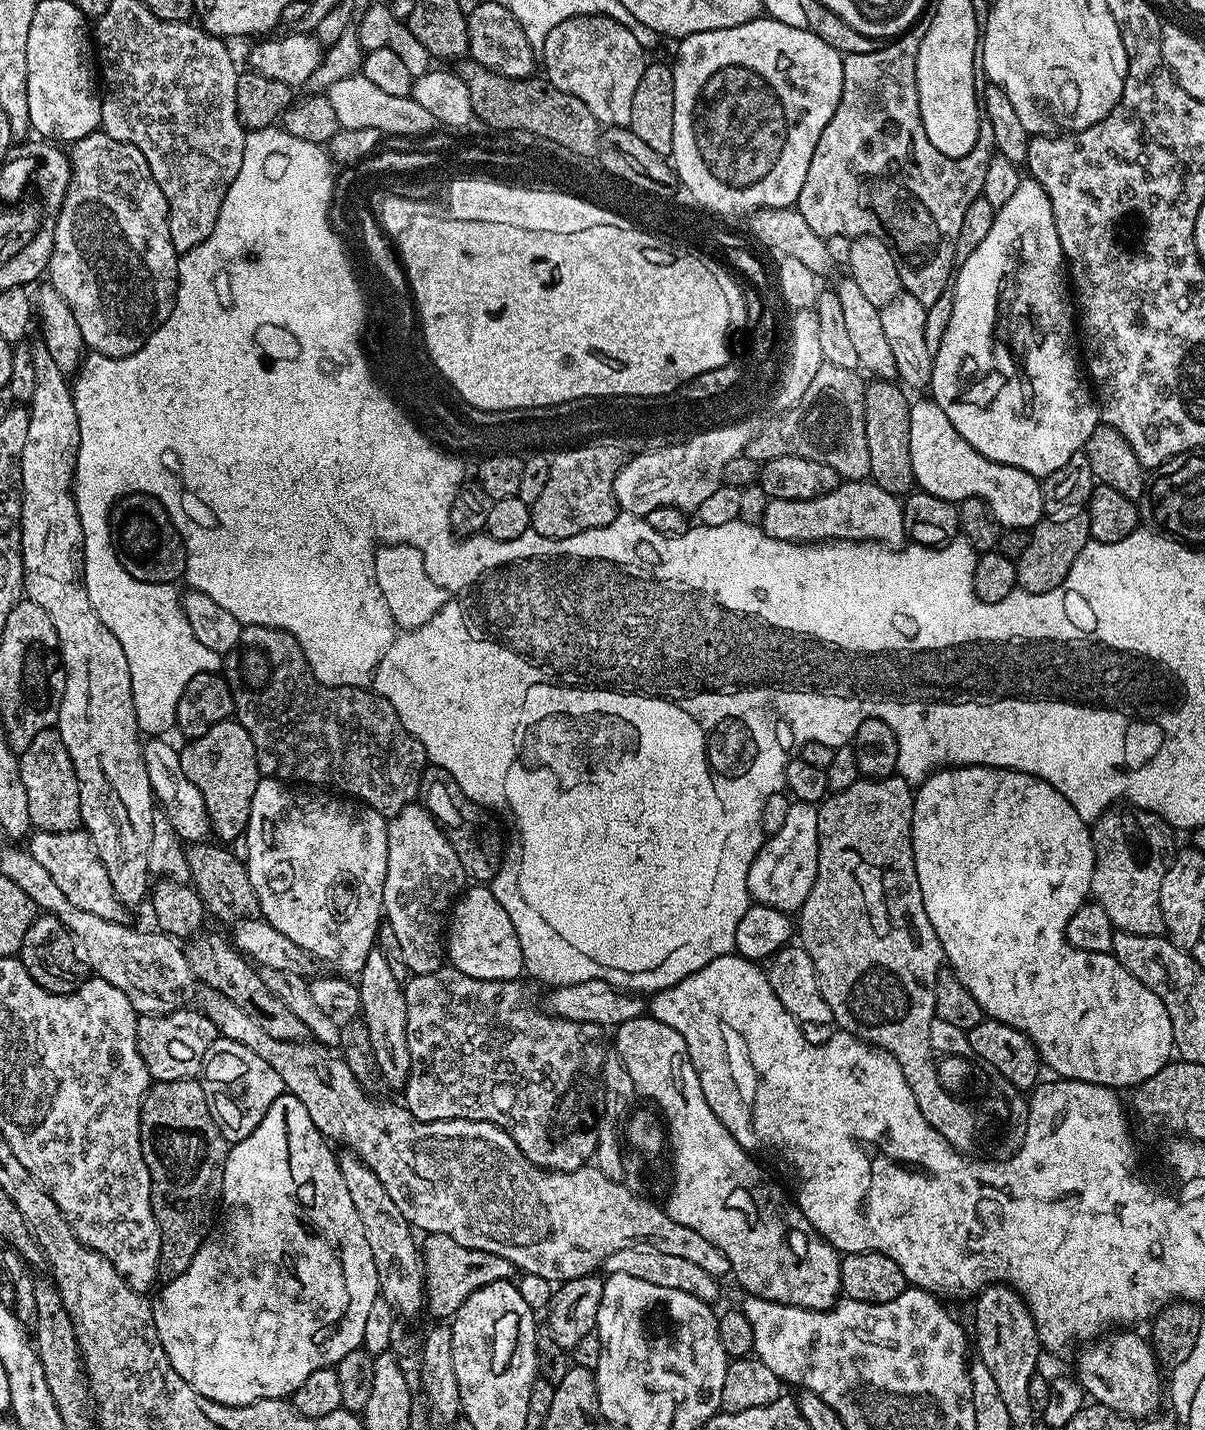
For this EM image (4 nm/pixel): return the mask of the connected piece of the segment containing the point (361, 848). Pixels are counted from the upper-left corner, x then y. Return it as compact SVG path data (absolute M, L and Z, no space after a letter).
M261 778L254 790L254 798L250 802L246 841L248 840L248 860L246 867L250 874L250 886L254 886L254 894L260 903L260 916L268 922L270 928L285 935L302 953L313 952L324 960L341 960L352 974L359 973L366 962L368 953L373 951L376 943L376 931L382 923L382 905L384 902L384 879L386 878L386 838L388 837L388 820L385 813L371 808L355 798L344 794L327 796L324 790L305 790L300 786L283 782L275 778Z

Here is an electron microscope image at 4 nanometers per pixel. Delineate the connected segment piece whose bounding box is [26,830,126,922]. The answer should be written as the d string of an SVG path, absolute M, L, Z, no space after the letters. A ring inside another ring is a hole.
M87 831L74 832L42 832L31 833L26 844L27 851L38 864L53 878L54 883L62 893L82 910L90 911L99 918L113 921L123 921L126 905L116 896L114 886L110 882L110 874L106 866L100 861L100 851ZM32 840L32 841L31 841ZM29 843L29 844L28 844Z

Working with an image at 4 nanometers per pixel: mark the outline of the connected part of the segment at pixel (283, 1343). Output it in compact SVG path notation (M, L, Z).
M290 1094L278 1097L254 1131L229 1147L220 1191L222 1211L219 1213L218 1223L205 1236L198 1254L194 1254L194 1262L190 1262L190 1266L186 1266L186 1270L182 1270L178 1278L167 1281L160 1297L155 1297L152 1306L154 1324L170 1366L191 1388L198 1390L198 1394L214 1402L237 1408L259 1400L284 1400L291 1397L292 1392L298 1390L298 1386L302 1386L302 1382L306 1382L310 1374L314 1374L314 1370L335 1366L339 1360L346 1358L346 1354L357 1351L364 1343L366 1317L370 1315L370 1306L374 1306L380 1296L378 1270L374 1266L374 1254L370 1254L370 1245L366 1242L362 1218L358 1218L358 1210L354 1210L350 1190L346 1190L346 1182L342 1178L337 1153L332 1153L331 1147L333 1145L321 1134L318 1126L314 1126L310 1114L306 1114L306 1106L302 1106L298 1098Z

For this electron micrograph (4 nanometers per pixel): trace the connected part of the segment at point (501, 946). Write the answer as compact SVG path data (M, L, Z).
M487 885L472 887L461 893L453 903L446 930L447 961L451 967L472 978L512 982L512 979L523 975L524 959L510 922L509 909L502 906Z

